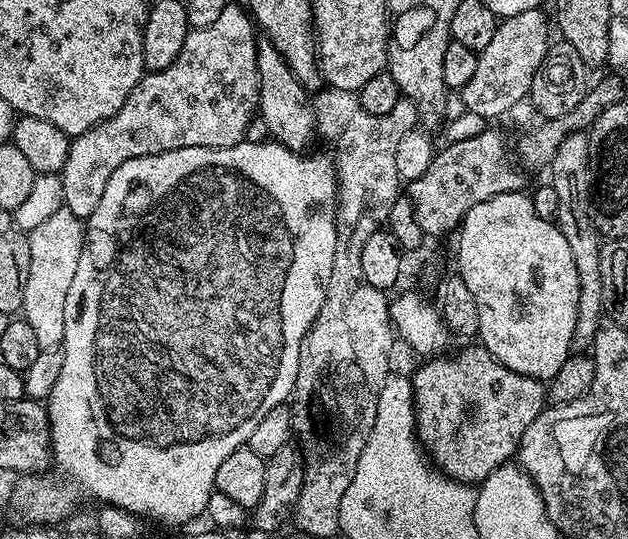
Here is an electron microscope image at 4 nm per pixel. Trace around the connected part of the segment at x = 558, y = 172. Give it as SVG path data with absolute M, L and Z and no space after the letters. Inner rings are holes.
M587 132L571 133L564 140L562 147L558 147L558 151L554 155L550 172L552 172L550 183L558 195L558 215L555 224L560 226L562 235L566 235L566 243L570 246L570 256L574 258L574 268L578 271L578 315L574 323L572 348L576 353L588 353L595 346L596 332L600 330L602 324L602 310L600 308L602 271L598 268L602 238L599 231L594 227L594 219L590 219L590 207L588 206L589 201L592 200L592 176L590 175L590 143Z

